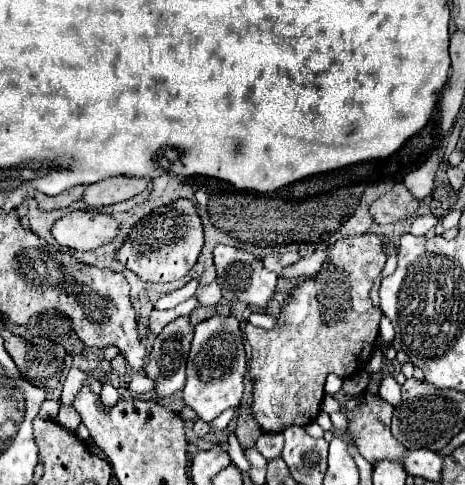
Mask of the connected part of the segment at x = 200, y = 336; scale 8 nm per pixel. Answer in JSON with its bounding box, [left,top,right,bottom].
[182,316,246,422]

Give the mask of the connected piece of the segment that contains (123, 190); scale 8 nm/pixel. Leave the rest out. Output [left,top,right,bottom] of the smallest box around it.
[82,176,148,208]

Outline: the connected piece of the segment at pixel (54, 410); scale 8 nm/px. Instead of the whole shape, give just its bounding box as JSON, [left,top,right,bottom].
[40,400,60,420]

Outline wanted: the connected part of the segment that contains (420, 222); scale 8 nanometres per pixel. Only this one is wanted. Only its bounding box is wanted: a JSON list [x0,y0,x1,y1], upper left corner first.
[410,212,438,236]

